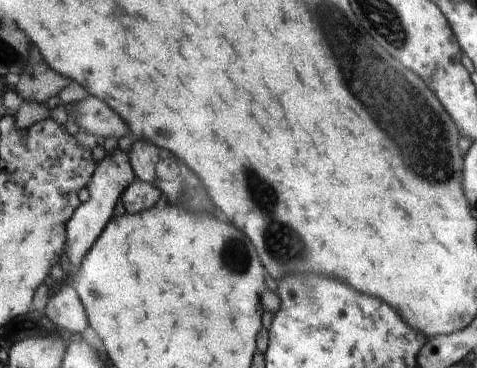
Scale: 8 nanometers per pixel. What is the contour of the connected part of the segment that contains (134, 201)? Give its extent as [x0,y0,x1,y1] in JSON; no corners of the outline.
[120,178,162,212]

